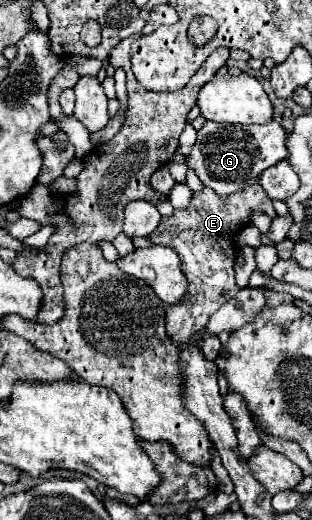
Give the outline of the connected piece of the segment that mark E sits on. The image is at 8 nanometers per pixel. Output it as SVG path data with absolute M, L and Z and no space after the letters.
M261 185L243 187L231 195L219 195L213 189L203 187L191 195L191 203L187 209L175 209L173 215L161 217L157 229L149 235L149 241L155 245L171 247L179 259L181 269L187 277L187 293L183 301L175 305L167 305L165 321L167 321L167 335L175 341L175 345L189 343L195 333L207 325L209 317L231 297L237 295L239 285L235 281L235 259L237 259L237 241L233 235L245 225L251 223L251 215L255 211L265 213L269 219L275 219L277 213L271 205L267 193L263 193Z

